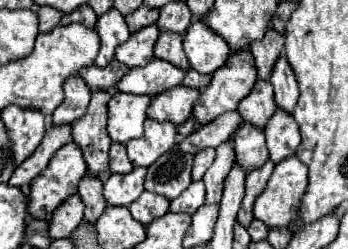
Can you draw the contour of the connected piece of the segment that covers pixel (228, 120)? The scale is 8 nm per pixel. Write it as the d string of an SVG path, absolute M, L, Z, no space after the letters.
M225 112L215 122L209 122L205 126L201 126L199 130L191 132L179 144L179 150L189 152L189 154L197 154L203 148L217 148L219 144L227 142L233 136L233 132L237 130L239 122L241 122L239 112Z

